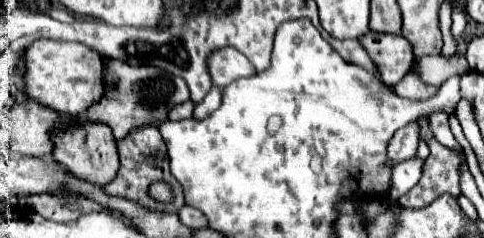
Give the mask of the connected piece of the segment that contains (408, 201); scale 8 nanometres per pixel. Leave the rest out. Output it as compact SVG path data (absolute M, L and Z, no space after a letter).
M421 116L419 120L423 120L423 138L429 140L431 154L425 160L421 180L399 198L399 204L405 208L423 208L441 194L451 194L453 198L461 196L459 166L465 162L465 154L439 144L427 128L427 118Z

